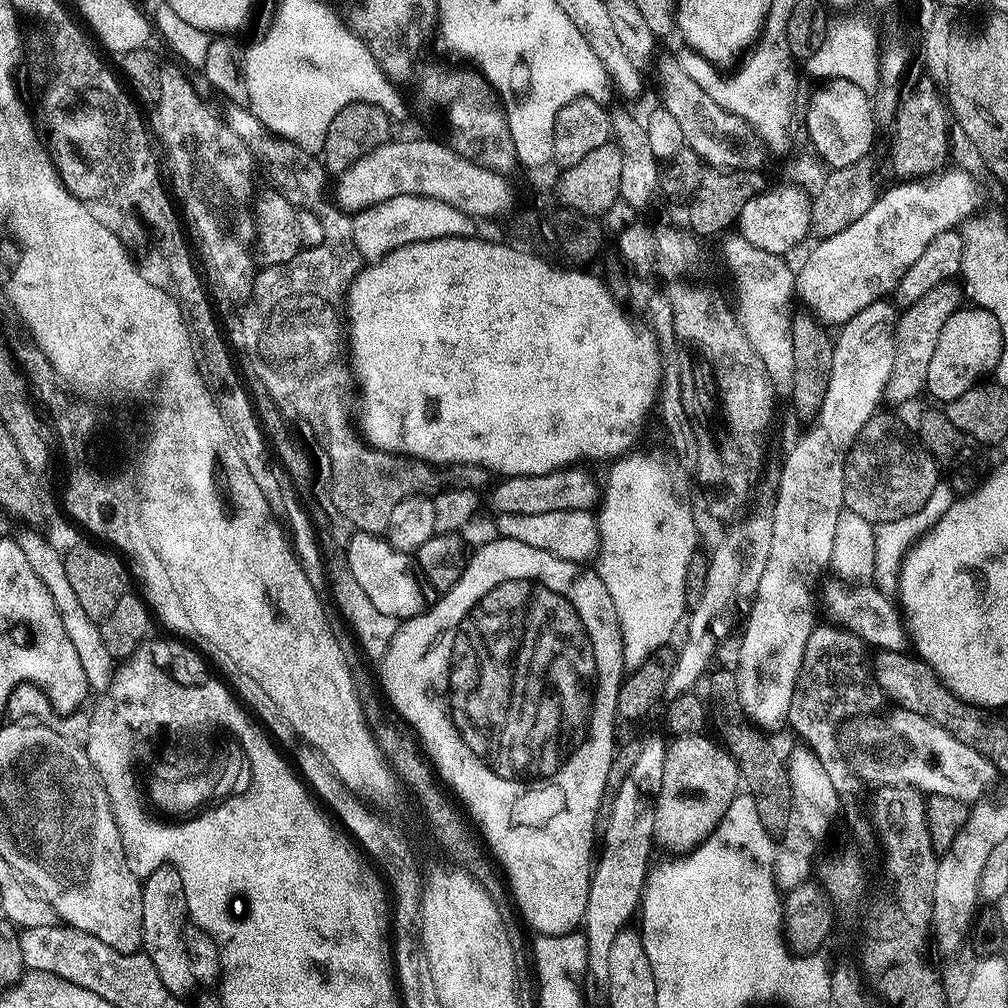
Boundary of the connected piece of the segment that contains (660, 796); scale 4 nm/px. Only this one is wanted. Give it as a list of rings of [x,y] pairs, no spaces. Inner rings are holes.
[[[677,736],[665,750],[662,782],[654,796],[653,812],[655,843],[659,847],[661,844],[668,854],[687,854],[704,843],[718,827],[718,817],[725,814],[741,787],[736,759],[723,744],[709,736]]]

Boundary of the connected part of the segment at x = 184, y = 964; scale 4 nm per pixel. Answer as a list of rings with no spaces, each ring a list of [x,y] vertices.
[[[162,866],[143,877],[142,906],[144,918],[142,948],[160,971],[162,982],[175,986],[177,989],[197,987],[198,981],[188,957],[188,941],[185,936],[190,924],[188,899],[183,891],[179,871]]]

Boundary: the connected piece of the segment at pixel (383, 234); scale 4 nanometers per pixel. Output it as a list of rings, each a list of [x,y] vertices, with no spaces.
[[[400,195],[400,200],[396,197],[381,201],[376,205],[376,212],[368,208],[368,216],[356,213],[360,220],[352,220],[352,244],[364,253],[372,256],[370,258],[380,259],[390,250],[392,242],[388,237],[392,232],[404,230],[416,230],[415,235],[419,239],[432,239],[434,237],[446,236],[472,236],[475,235],[475,219],[466,215],[460,210],[454,209],[449,203],[442,202],[441,199],[426,198],[417,196],[414,200],[406,200],[406,195]]]

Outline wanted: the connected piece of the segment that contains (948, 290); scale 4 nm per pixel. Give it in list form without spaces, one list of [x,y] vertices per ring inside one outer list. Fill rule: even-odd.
[[[945,282],[932,288],[920,300],[912,305],[905,307],[899,313],[895,323],[896,337],[896,362],[892,367],[892,376],[888,379],[887,399],[893,400],[894,403],[900,404],[903,400],[912,400],[916,395],[923,393],[926,388],[927,371],[930,369],[930,360],[934,358],[934,346],[938,346],[938,334],[942,334],[942,326],[946,326],[946,318],[950,318],[950,314],[954,314],[956,309],[961,307],[962,292],[959,287],[955,288],[954,283]]]

